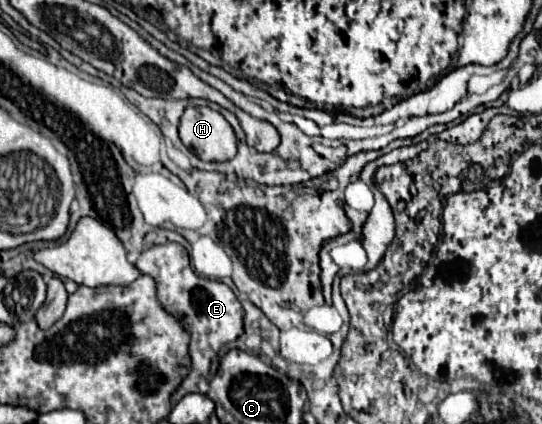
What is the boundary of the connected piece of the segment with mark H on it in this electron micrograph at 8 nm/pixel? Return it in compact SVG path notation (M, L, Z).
M188 107L184 111L180 139L202 161L228 161L238 151L234 129L210 107Z

